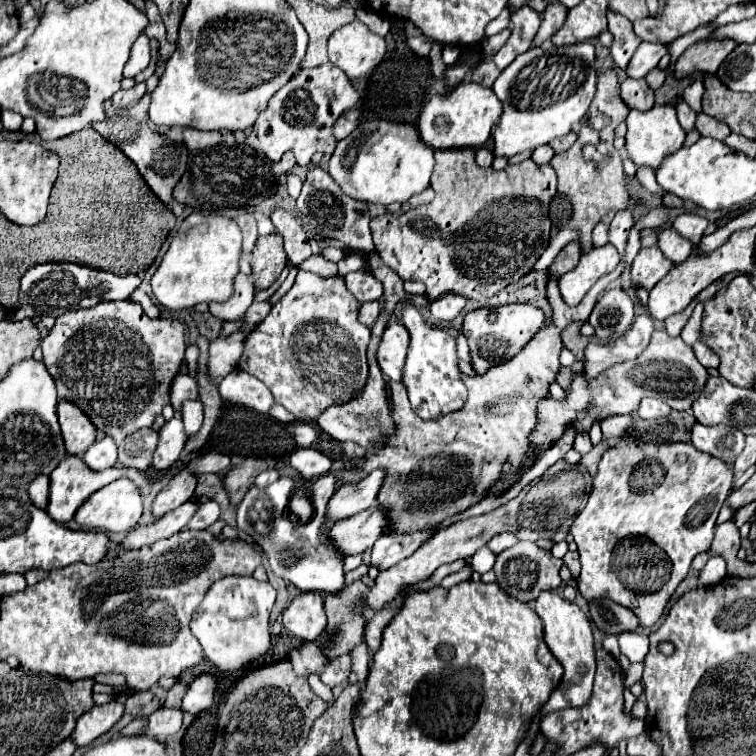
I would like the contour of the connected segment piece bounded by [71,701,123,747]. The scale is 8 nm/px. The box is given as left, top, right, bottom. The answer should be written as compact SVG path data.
M115 701L115 703L107 703L107 705L95 705L93 709L89 709L87 713L83 713L77 719L75 731L73 731L73 741L77 747L81 745L89 745L91 741L95 741L99 735L107 733L123 715L123 703Z

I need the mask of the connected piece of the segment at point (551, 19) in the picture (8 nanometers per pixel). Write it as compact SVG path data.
M561 1L549 3L547 9L543 11L543 21L541 21L541 27L539 27L539 33L537 33L533 45L541 45L541 43L545 43L547 39L551 39L553 33L555 33L557 29L561 29L561 25L565 23L567 11L569 11L569 9L567 9Z

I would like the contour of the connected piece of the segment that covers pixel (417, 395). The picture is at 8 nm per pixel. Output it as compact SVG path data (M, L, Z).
M403 303L401 321L411 333L411 345L409 345L409 353L407 353L403 385L407 387L413 411L421 419L435 419L443 413L459 409L467 399L467 389L459 379L455 337L445 333L443 329L433 329L429 325L425 325L419 309L411 303Z

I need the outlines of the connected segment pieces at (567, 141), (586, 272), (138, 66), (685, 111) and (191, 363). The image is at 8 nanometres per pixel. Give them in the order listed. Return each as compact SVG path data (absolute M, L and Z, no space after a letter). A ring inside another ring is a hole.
M567 133L565 137L557 137L557 139L553 139L549 145L553 147L553 151L555 153L563 153L563 151L567 151L573 143L575 143L575 139L577 139L577 133Z
M613 245L593 247L589 253L583 253L577 267L565 273L559 279L559 291L567 305L577 305L585 293L595 285L599 277L613 271L619 263L619 253Z
M141 35L141 37L135 41L133 49L131 49L131 59L127 61L125 71L123 71L125 77L135 77L137 73L141 73L141 71L147 67L147 63L150 62L150 59L150 39L149 37L145 37L145 35Z
M681 95L677 97L677 105L675 105L675 109L677 109L677 117L679 117L681 127L683 127L685 131L691 131L693 125L695 125L695 117L697 117L697 113L693 113L693 109L691 109L689 105L685 105L685 99L683 99Z
M189 345L187 347L185 361L187 361L187 367L189 367L189 375L193 379L197 379L197 361L199 361L199 347L197 345Z

